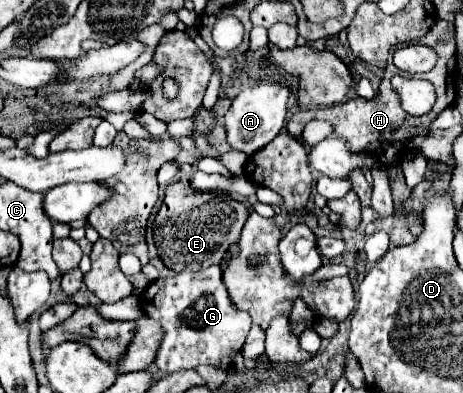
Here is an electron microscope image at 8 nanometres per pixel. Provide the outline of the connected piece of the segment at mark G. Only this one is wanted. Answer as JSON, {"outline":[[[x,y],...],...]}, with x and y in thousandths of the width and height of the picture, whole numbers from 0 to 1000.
{"outline":[[[469,674],[430,695],[395,690],[369,710],[339,710],[322,725],[322,740],[330,746],[335,781],[309,781],[309,791],[343,817],[356,842],[335,913],[339,944],[400,944],[438,924],[499,939],[499,898],[521,893],[542,837],[542,807],[495,771],[477,684]]]}

